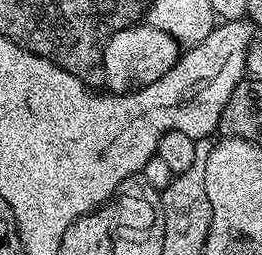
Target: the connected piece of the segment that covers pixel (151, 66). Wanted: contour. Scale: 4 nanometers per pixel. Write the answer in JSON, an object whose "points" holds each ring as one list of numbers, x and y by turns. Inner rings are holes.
{"points":[[150,25,124,27,109,38,101,58,100,74,105,74,105,83,114,95,138,91,163,77,167,69,174,67,179,58,179,43,163,29]]}

